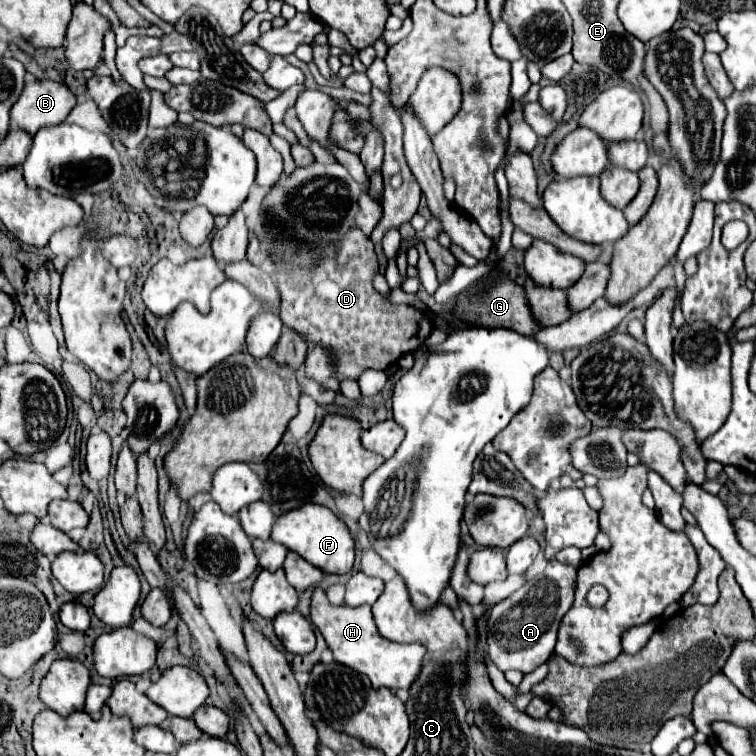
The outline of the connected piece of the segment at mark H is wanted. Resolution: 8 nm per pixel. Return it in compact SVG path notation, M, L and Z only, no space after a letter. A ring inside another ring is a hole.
M315 587L313 597L311 597L311 621L315 627L321 631L323 639L327 641L329 649L333 651L335 661L367 675L371 683L377 687L387 687L387 689L409 689L411 681L415 681L419 673L419 663L421 657L425 655L425 649L417 643L403 645L403 643L393 643L387 641L379 635L375 621L371 617L371 607L361 605L361 607L347 607L347 605L331 605L325 597L325 591Z

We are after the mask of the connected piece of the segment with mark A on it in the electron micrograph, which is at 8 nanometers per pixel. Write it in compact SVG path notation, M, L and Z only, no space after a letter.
M551 559L543 575L525 581L521 589L489 609L487 655L501 671L519 669L523 673L531 673L537 665L553 655L559 623L573 605L575 573L577 569Z

